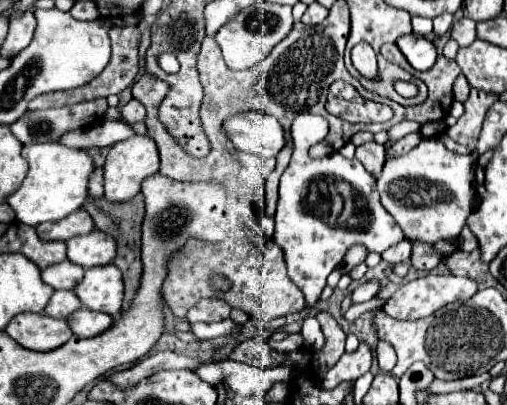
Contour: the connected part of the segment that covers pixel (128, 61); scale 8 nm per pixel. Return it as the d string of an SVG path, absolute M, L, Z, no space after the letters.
M134 25L128 27L114 27L110 29L110 41L112 41L112 57L110 63L106 65L106 69L90 83L76 87L76 89L68 89L68 91L54 91L54 93L44 93L34 97L28 103L28 109L46 109L46 107L64 107L64 105L74 105L74 103L82 103L82 101L92 101L98 97L108 97L112 93L122 93L126 87L130 87L138 75L138 45L140 45L140 31Z

